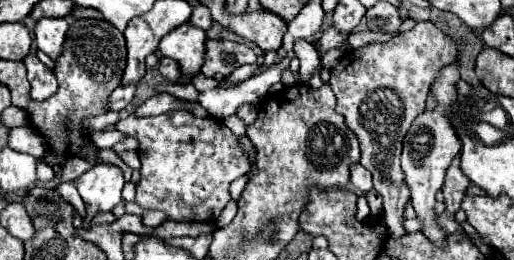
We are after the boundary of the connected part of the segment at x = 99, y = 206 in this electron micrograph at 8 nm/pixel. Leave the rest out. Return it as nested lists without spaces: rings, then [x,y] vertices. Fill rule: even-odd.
[[[99,163],[85,171],[75,183],[87,209],[83,225],[89,227],[95,213],[111,211],[121,201],[121,189],[125,185],[125,179],[123,171],[117,165]]]

